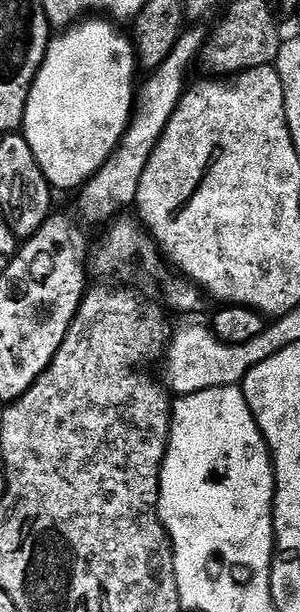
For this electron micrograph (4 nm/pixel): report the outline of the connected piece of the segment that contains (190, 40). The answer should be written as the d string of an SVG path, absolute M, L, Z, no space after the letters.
M185 28L184 33L174 43L174 51L166 58L162 67L151 70L147 74L148 82L139 86L134 98L132 120L128 122L128 130L124 133L119 147L106 159L106 163L93 175L87 185L79 190L80 217L88 225L96 225L99 221L108 223L117 215L123 214L124 209L133 204L138 195L138 183L142 179L142 171L146 171L146 163L158 147L162 139L162 131L170 123L178 103L184 98L188 81L188 68L197 64L200 51L206 40L205 30Z

